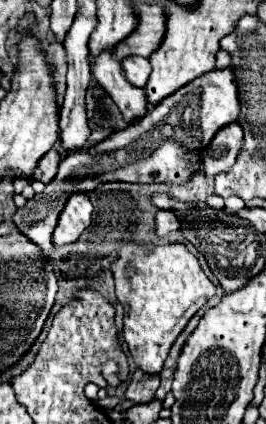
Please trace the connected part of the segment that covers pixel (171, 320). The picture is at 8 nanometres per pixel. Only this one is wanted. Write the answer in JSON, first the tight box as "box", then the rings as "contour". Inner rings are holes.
{"box":[111,242,215,374],"contour":[[[125,242],[119,258],[111,264],[117,300],[125,306],[123,338],[135,364],[147,374],[159,374],[171,344],[189,318],[215,294],[215,284],[201,270],[197,256],[185,244],[137,244]]]}

